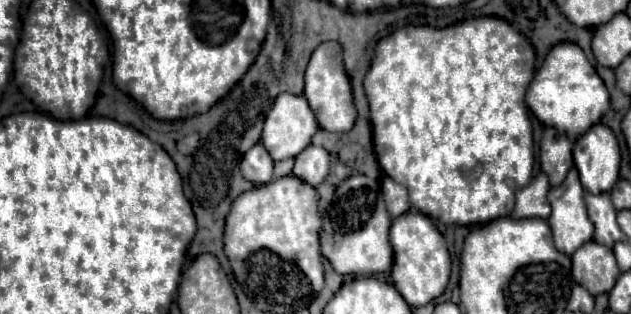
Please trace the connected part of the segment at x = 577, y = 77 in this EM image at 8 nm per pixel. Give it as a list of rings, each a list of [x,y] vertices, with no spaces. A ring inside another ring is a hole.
[[[559,42],[547,54],[541,70],[535,74],[527,88],[527,106],[545,124],[561,130],[571,142],[575,142],[589,126],[597,124],[611,108],[609,90],[603,80],[585,58],[583,50],[573,42]]]

